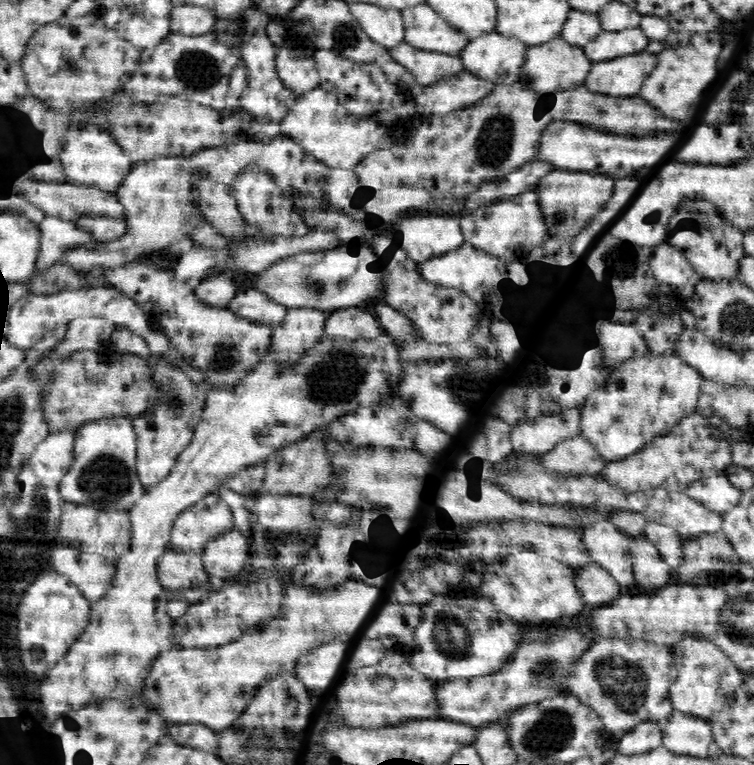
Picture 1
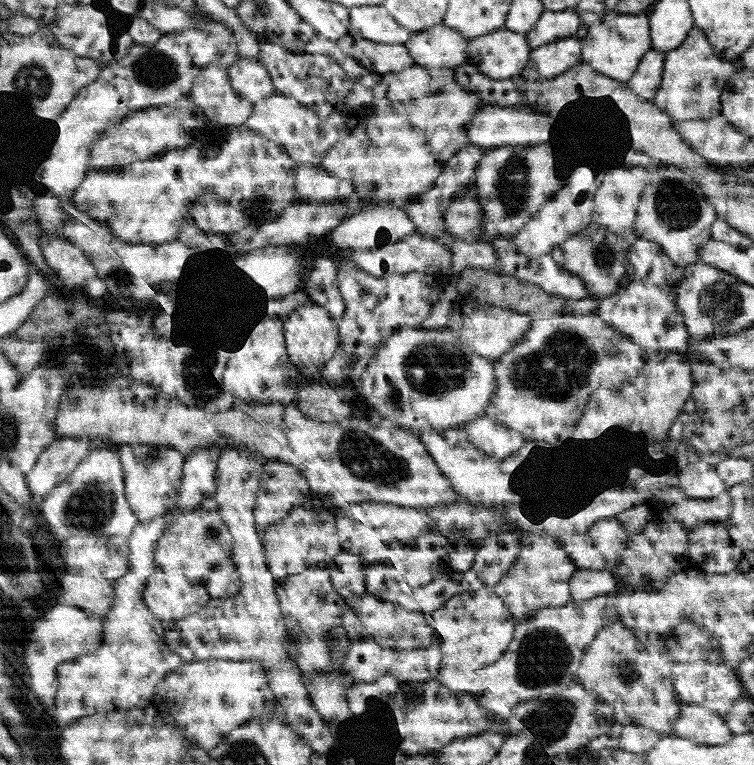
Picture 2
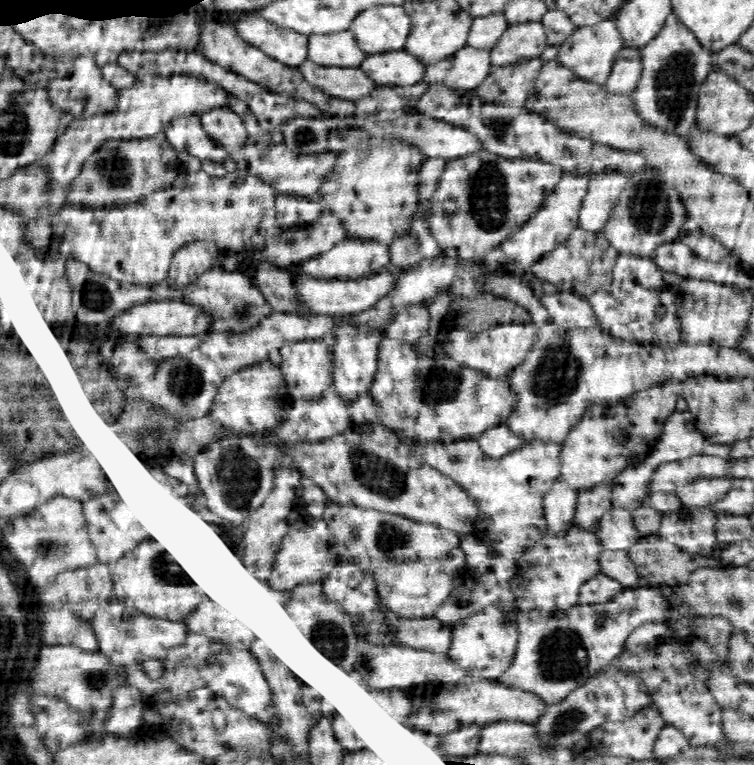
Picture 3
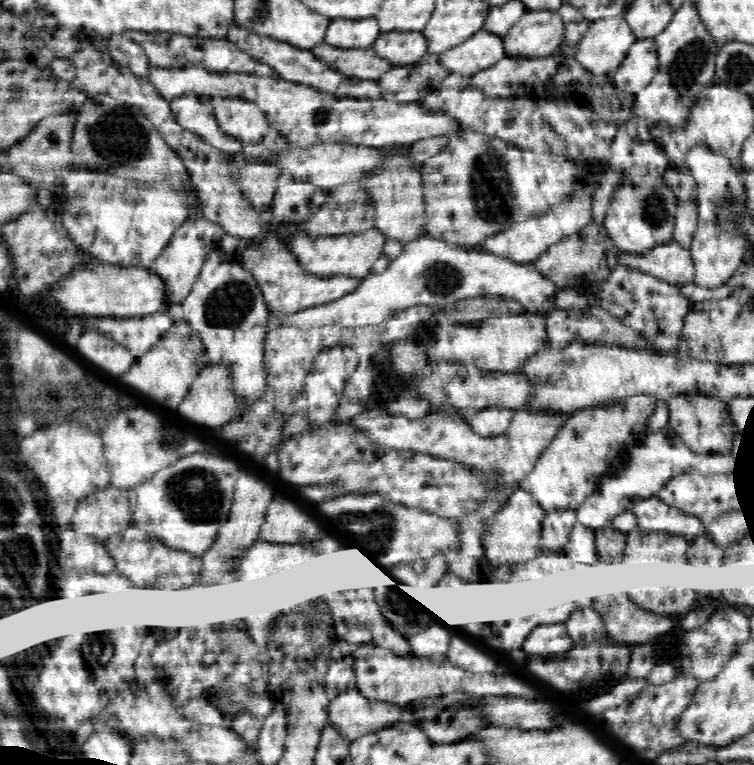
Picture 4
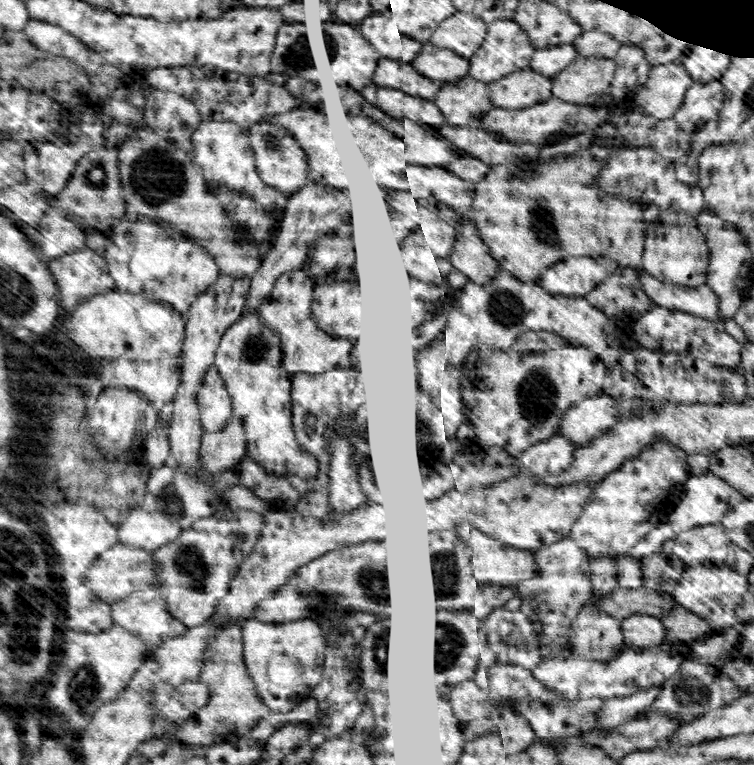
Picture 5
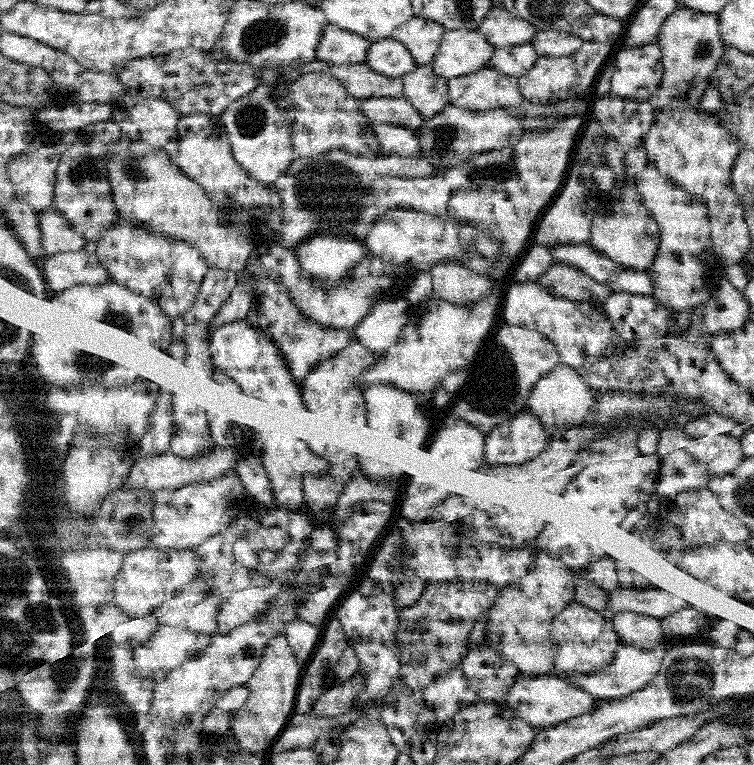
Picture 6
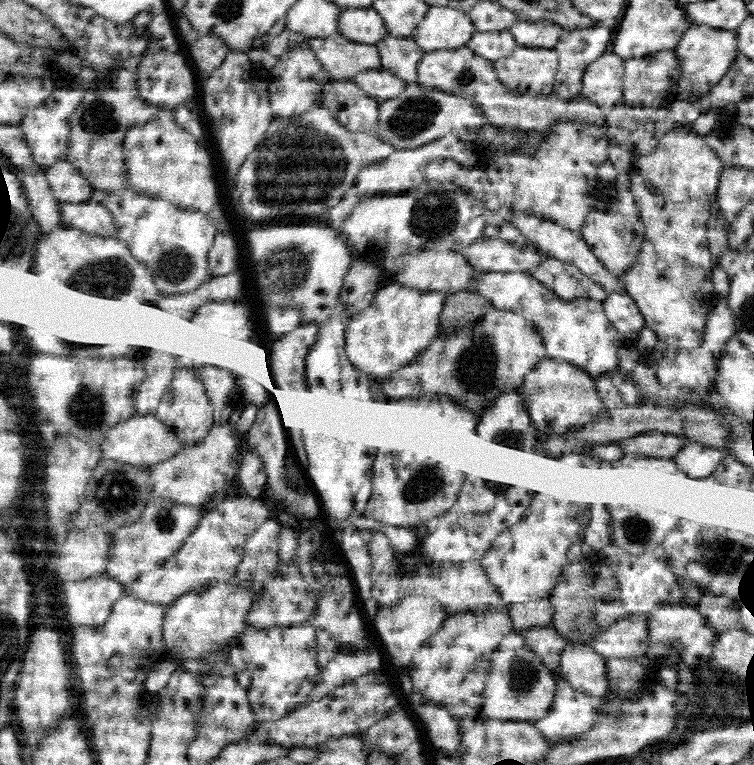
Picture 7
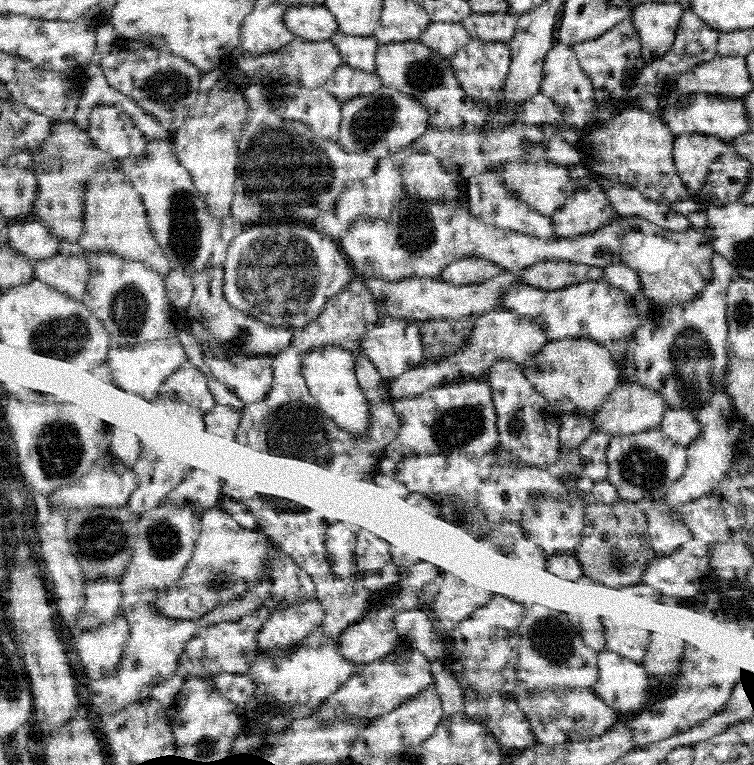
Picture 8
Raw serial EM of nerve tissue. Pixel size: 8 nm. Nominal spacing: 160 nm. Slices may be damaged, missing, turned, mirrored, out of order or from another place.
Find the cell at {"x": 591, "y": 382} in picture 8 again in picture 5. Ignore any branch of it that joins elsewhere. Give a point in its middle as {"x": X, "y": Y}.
{"x": 593, "y": 417}

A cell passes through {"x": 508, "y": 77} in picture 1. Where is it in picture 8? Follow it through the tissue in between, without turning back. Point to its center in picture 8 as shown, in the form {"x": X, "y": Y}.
{"x": 312, "y": 22}

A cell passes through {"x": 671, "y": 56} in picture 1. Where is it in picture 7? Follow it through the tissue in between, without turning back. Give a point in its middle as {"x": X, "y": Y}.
{"x": 604, "y": 78}

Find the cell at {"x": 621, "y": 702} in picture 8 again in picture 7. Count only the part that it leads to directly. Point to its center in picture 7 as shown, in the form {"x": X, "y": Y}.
{"x": 573, "y": 712}

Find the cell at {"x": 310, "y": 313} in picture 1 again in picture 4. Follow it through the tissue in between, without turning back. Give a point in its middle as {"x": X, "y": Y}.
{"x": 211, "y": 402}

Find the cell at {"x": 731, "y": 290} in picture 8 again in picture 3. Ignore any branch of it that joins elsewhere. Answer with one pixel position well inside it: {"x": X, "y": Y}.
{"x": 712, "y": 314}

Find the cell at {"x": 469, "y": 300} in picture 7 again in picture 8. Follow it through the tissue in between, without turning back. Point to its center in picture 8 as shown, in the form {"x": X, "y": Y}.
{"x": 442, "y": 338}

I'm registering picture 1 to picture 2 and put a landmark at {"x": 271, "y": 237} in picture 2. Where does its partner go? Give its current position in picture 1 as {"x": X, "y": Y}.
{"x": 312, "y": 250}

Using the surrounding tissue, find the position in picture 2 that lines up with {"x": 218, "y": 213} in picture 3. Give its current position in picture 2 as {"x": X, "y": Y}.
{"x": 242, "y": 186}

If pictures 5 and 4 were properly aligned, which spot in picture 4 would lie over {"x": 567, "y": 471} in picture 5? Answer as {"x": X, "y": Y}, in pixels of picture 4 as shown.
{"x": 517, "y": 442}

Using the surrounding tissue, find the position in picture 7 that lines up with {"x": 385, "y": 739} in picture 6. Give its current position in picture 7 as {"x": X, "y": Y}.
{"x": 348, "y": 743}

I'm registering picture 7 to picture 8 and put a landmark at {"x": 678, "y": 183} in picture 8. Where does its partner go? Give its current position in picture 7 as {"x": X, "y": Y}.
{"x": 704, "y": 228}

